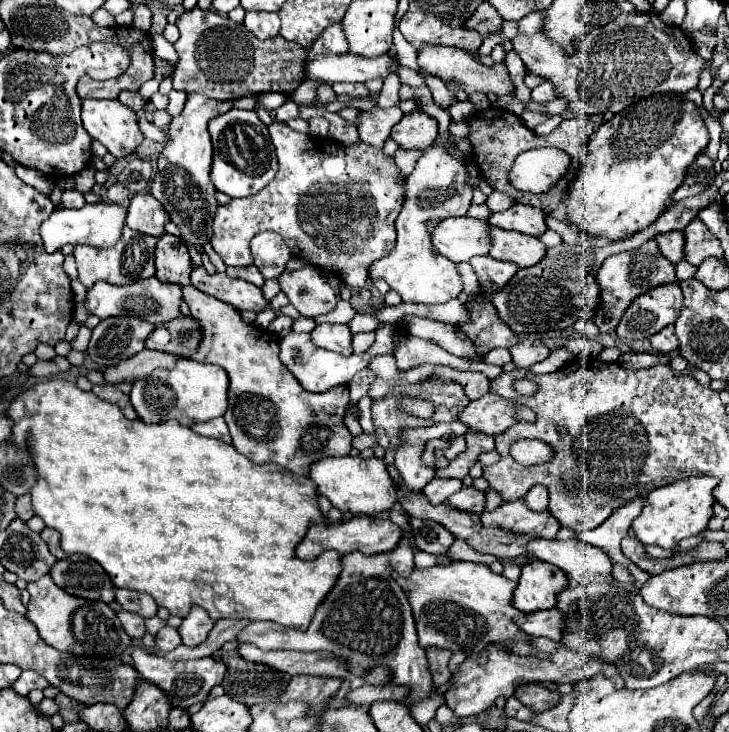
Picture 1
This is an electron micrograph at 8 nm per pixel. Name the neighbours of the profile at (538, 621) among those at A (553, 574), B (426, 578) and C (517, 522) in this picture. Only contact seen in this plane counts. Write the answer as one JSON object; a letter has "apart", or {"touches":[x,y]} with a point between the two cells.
{"A":{"touches":[538,610]},"B":{"touches":[518,625]},"C":"apart"}

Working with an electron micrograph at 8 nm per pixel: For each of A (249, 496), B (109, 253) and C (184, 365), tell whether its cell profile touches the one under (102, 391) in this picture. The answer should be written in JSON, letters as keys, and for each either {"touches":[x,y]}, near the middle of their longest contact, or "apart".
{"A":{"touches":[114,404]},"B":"apart","C":{"touches":[133,407]}}

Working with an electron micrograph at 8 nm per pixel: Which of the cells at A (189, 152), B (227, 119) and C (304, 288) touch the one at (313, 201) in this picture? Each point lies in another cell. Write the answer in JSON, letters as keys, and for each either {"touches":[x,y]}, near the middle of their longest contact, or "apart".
{"A":{"touches":[211,223]},"B":{"touches":[276,172]},"C":{"touches":[315,266]}}

